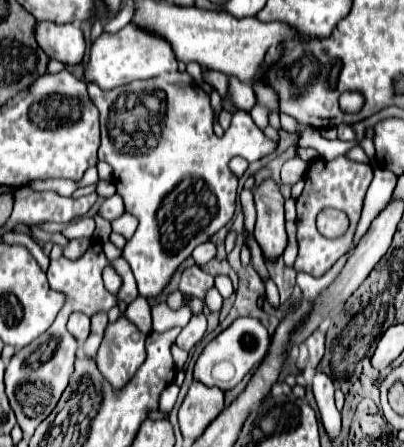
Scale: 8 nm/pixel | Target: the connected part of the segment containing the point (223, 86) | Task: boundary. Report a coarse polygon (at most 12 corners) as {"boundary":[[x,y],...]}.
{"boundary":[[203,70],[208,86],[220,94],[224,110],[238,112],[228,94],[228,76]]}

